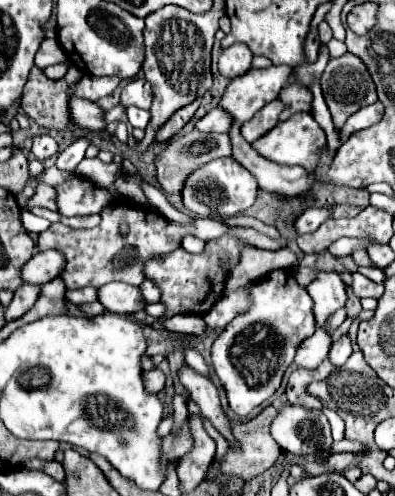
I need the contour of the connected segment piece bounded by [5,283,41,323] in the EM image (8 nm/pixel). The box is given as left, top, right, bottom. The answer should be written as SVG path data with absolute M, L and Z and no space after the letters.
M23 283L15 295L13 295L13 301L5 307L5 321L15 321L19 317L23 317L37 301L37 295L39 295L39 285L29 285L29 283Z

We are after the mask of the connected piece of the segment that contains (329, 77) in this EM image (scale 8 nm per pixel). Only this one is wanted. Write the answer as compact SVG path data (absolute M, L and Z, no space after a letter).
M345 53L339 59L329 59L327 69L325 69L323 77L321 77L321 89L323 89L327 107L331 111L331 117L333 117L333 123L335 123L337 129L341 129L343 123L355 111L359 111L361 107L371 105L371 103L377 101L377 89L375 89L375 83L371 79L365 63L357 55L351 55L351 53Z

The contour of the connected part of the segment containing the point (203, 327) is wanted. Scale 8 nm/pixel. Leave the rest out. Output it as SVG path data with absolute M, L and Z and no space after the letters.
M175 315L163 321L163 329L179 335L203 335L207 331L207 323L201 315Z

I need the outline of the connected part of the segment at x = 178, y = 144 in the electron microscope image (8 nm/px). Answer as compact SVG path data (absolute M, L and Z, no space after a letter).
M191 131L183 137L173 137L167 147L157 155L155 169L157 169L157 181L165 193L179 193L183 189L183 183L187 175L197 169L201 163L207 163L217 157L229 157L231 155L231 141L227 133L199 133Z

